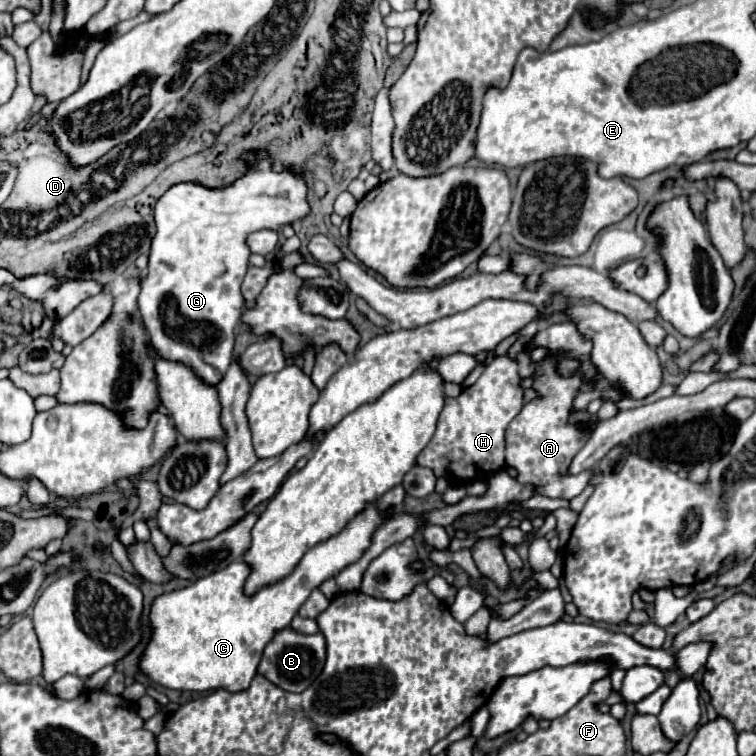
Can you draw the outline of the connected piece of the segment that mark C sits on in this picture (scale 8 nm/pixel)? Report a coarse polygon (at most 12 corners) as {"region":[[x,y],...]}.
{"region":[[366,505],[290,575],[244,559],[160,595],[140,671],[244,691],[266,643],[386,517]]}

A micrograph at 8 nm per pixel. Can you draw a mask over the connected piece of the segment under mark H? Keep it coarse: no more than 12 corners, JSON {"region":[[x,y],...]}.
{"region":[[494,357],[446,399],[418,455],[464,483],[504,469],[522,405],[518,363]]}

